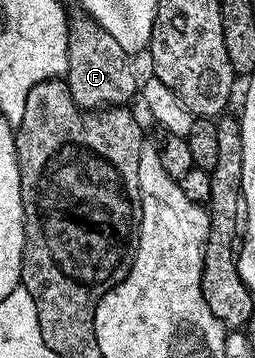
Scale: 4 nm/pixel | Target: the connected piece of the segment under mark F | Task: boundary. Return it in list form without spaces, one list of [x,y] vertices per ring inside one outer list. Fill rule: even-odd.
[[[82,18],[83,20],[75,20],[72,19],[70,21],[68,30],[67,30],[67,71],[65,73],[65,83],[67,88],[70,90],[71,97],[73,98],[73,102],[81,109],[84,110],[102,110],[105,108],[113,108],[116,106],[127,106],[132,102],[131,99],[136,99],[137,96],[137,80],[135,84],[135,72],[131,69],[131,64],[129,61],[129,53],[124,50],[123,45],[120,40],[117,38],[113,38],[113,34],[109,34],[105,31],[104,28],[100,24],[97,23],[96,20],[92,20],[90,18]]]

